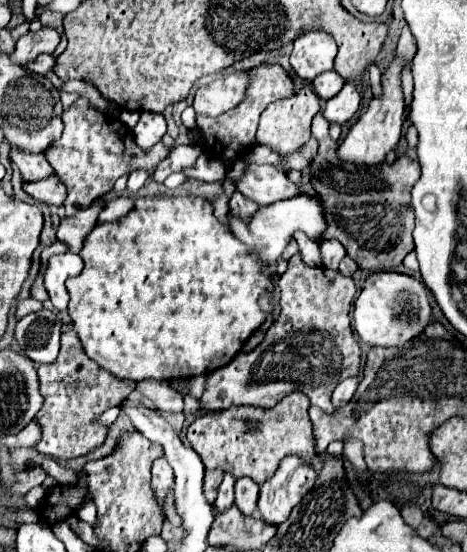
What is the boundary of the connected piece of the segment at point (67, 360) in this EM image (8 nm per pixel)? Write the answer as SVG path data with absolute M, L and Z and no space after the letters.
M75 330L61 334L61 350L57 360L39 366L39 386L45 402L35 416L41 428L41 440L35 444L35 450L59 460L85 456L99 448L107 438L107 426L97 424L97 418L103 410L119 406L129 392L135 390L135 382L111 376L87 354L83 354Z

